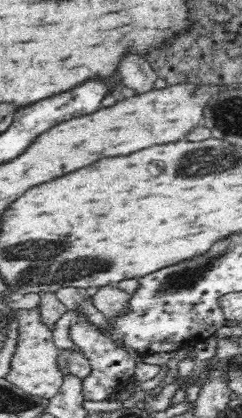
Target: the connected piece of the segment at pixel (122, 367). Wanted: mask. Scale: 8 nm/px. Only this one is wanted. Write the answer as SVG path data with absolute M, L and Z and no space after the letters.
M73 310L77 320L70 324L69 338L81 350L91 363L92 373L84 378L83 394L86 401L101 401L107 398L111 392L118 392L124 389L133 376L135 370L135 359L130 357L129 352L112 339L109 332L104 332L101 327L91 323L91 320L81 312Z

